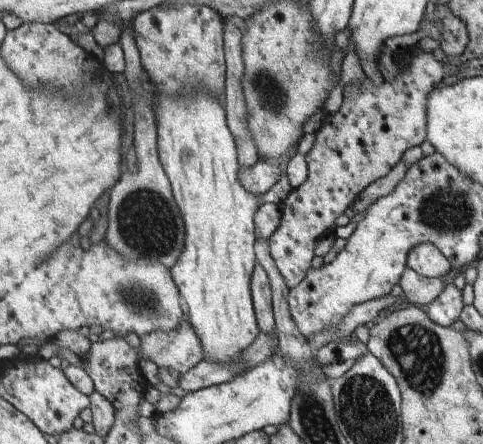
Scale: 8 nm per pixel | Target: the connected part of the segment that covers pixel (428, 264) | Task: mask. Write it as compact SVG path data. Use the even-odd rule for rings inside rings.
M424 242L409 251L408 265L421 276L439 278L450 271L451 263L436 246Z

